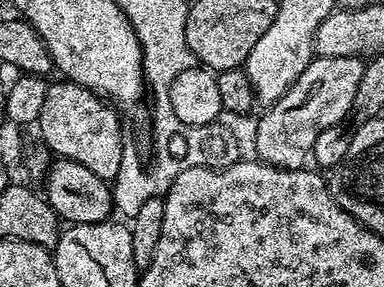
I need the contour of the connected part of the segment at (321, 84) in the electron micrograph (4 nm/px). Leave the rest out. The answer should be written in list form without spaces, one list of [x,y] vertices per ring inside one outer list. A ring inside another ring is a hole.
[[[315,57],[299,73],[299,77],[279,97],[279,101],[268,104],[265,116],[257,123],[253,143],[257,146],[256,158],[272,167],[286,167],[292,171],[304,168],[312,156],[315,137],[323,129],[335,127],[346,122],[345,118],[354,110],[355,92],[363,77],[366,60],[355,57]]]

